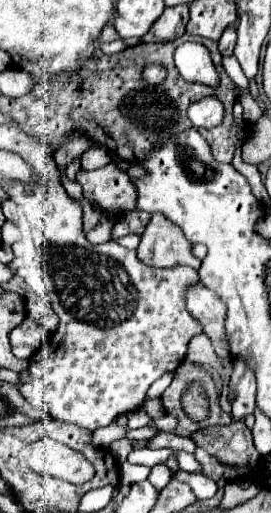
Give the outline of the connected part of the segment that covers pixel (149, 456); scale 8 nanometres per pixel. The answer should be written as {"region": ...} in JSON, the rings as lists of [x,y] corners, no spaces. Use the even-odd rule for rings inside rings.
{"region":[[[134,449],[130,455],[128,455],[128,461],[130,463],[136,463],[136,465],[148,465],[148,467],[154,467],[154,465],[160,465],[160,463],[166,463],[166,459],[170,457],[172,449]]]}

